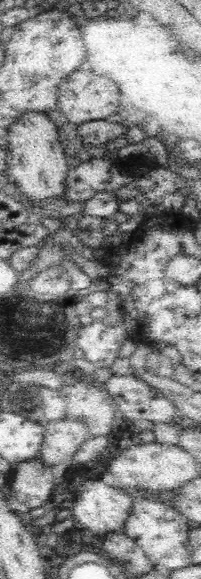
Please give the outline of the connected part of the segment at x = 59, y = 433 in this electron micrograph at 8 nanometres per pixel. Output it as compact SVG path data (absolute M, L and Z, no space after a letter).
M77 420L49 421L45 424L38 458L47 467L55 467L63 461L72 459L81 447L81 443L91 437L87 426Z

